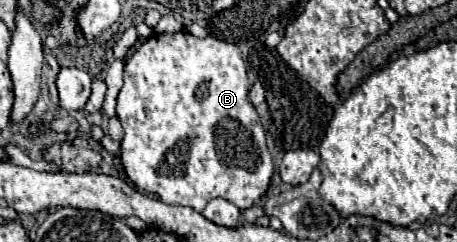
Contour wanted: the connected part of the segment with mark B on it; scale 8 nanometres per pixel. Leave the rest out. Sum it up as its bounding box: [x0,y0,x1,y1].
[116,32,274,212]

